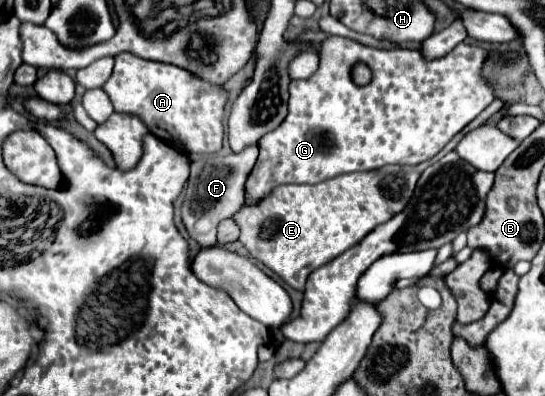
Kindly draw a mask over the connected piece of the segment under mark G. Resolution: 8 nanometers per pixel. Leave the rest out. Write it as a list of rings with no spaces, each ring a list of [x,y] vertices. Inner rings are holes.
[[[329,36],[323,46],[321,46],[321,64],[319,64],[319,70],[307,78],[307,80],[293,80],[289,84],[289,92],[291,92],[291,98],[289,98],[289,114],[287,118],[279,124],[279,128],[267,132],[261,140],[259,140],[259,160],[253,168],[253,172],[249,174],[247,178],[247,184],[245,184],[245,202],[243,206],[255,206],[259,204],[259,200],[267,198],[269,192],[281,184],[317,184],[317,182],[323,182],[323,180],[329,180],[329,178],[335,178],[335,176],[341,176],[341,174],[347,174],[347,172],[365,172],[365,170],[377,170],[381,166],[387,166],[387,164],[407,164],[407,166],[417,166],[421,162],[427,162],[431,160],[435,154],[441,152],[441,148],[457,134],[461,132],[475,116],[479,116],[491,102],[493,102],[493,90],[483,82],[481,78],[481,64],[485,60],[485,50],[477,48],[477,46],[467,46],[467,44],[459,44],[455,46],[447,56],[443,58],[437,58],[437,60],[423,60],[423,56],[419,54],[419,50],[411,50],[411,48],[389,48],[389,50],[383,50],[383,48],[373,48],[373,46],[365,46],[357,40],[351,40],[351,38],[343,38],[343,36]],[[357,62],[365,62],[369,68],[371,68],[371,82],[365,84],[365,86],[359,86],[353,82],[353,76],[351,76],[351,70]]]

